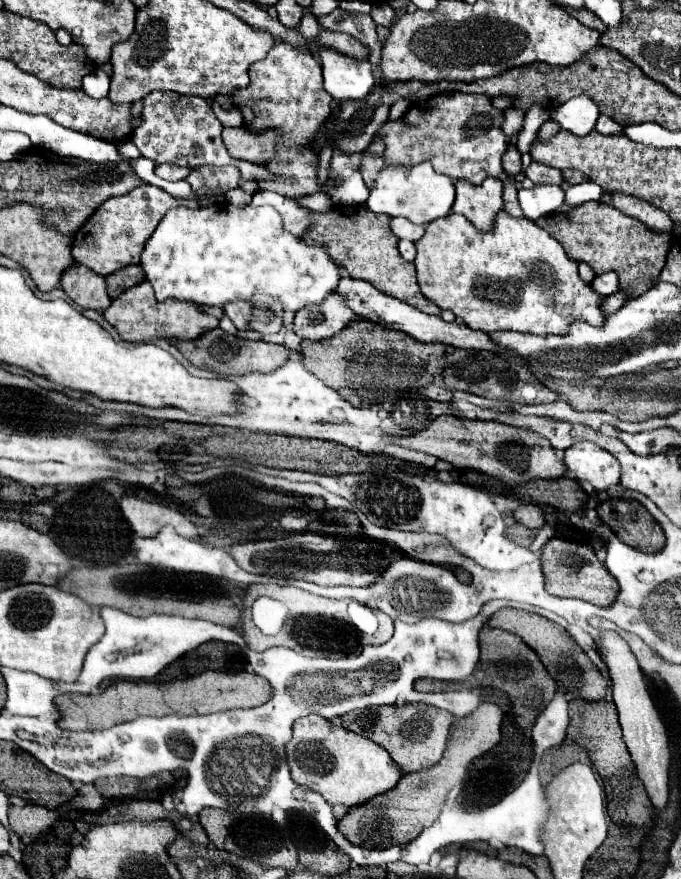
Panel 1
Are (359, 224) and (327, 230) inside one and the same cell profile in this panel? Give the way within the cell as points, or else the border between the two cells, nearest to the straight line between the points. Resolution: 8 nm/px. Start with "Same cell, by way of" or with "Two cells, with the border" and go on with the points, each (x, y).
Same cell, by way of (343, 234)

